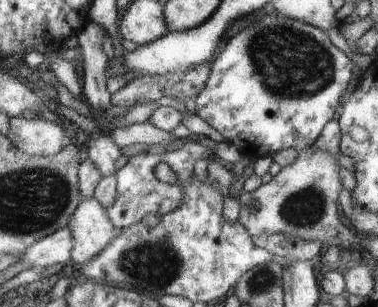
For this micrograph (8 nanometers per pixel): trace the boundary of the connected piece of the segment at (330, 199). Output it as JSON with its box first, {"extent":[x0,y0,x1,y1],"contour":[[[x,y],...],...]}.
{"extent":[237,148,346,245],"contour":[[[307,148],[300,152],[298,160],[284,167],[270,182],[261,184],[252,192],[244,192],[237,198],[240,213],[237,221],[248,229],[252,238],[263,234],[289,234],[294,238],[320,241],[327,245],[339,238],[346,221],[339,206],[343,189],[339,177],[339,163],[325,150]]]}

